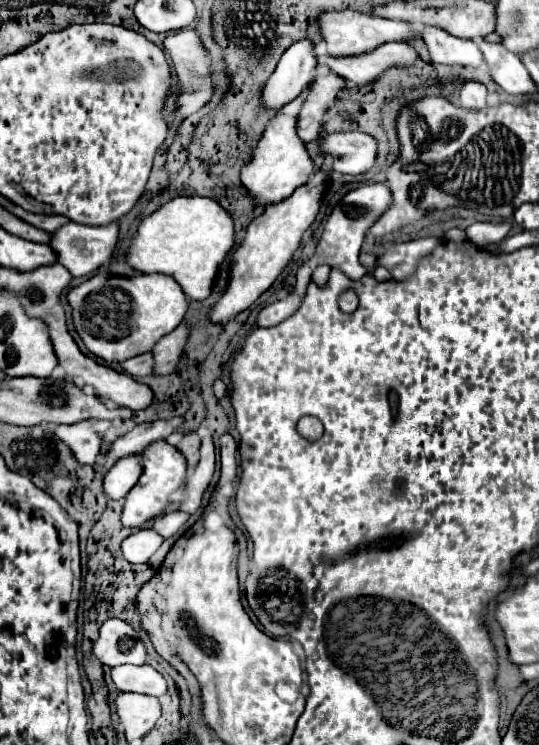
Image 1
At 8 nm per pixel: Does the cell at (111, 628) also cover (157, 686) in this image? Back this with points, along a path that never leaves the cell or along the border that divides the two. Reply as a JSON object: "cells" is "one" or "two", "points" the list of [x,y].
{"cells":"two","points":[[112,667],[121,666],[124,664],[142,665],[148,662]]}

